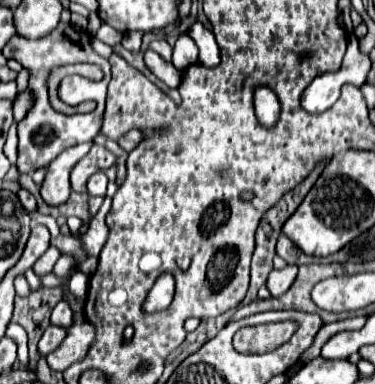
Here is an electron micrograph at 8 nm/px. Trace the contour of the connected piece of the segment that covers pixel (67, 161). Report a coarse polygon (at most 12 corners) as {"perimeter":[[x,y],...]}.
{"perimeter":[[90,144],[64,150],[46,172],[40,194],[60,206],[70,194],[70,170]]}

